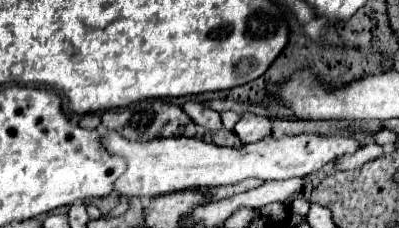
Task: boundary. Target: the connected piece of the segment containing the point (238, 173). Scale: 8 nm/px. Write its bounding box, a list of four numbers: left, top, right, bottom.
[103,131,359,197]

